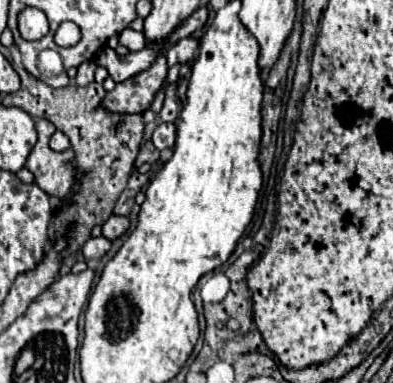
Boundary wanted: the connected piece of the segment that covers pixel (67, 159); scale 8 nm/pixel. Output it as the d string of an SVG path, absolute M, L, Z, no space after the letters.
M39 120L37 122L37 144L31 150L27 158L27 168L35 176L35 184L47 192L49 196L57 198L67 198L73 194L73 186L77 186L76 170L71 166L71 160L74 159L74 152L71 148L64 152L53 152L49 148L49 139L55 126L49 120Z

